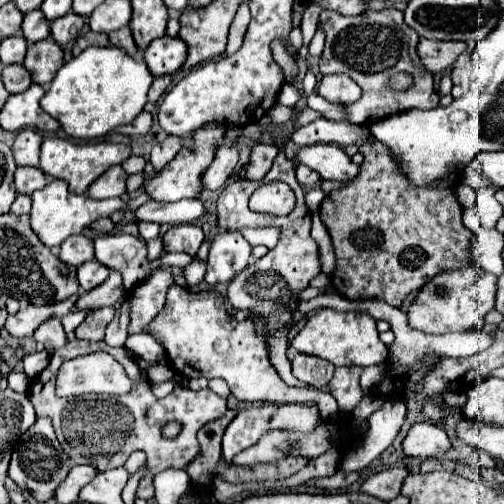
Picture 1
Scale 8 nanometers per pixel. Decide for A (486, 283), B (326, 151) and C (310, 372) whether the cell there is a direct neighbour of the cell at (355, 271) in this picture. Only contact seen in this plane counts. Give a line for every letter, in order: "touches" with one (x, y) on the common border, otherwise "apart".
A: touches (445, 270)
B: touches (356, 176)
C: apart

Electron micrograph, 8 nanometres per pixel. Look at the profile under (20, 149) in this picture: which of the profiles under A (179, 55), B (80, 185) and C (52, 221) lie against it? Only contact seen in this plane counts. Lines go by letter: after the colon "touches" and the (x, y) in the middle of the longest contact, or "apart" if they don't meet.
A: apart
B: touches (39, 151)
C: apart

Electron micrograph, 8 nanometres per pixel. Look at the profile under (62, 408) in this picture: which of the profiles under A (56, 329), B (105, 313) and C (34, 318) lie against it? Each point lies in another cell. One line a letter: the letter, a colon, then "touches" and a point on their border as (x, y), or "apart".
A: touches (59, 348)
B: touches (89, 339)
C: apart

